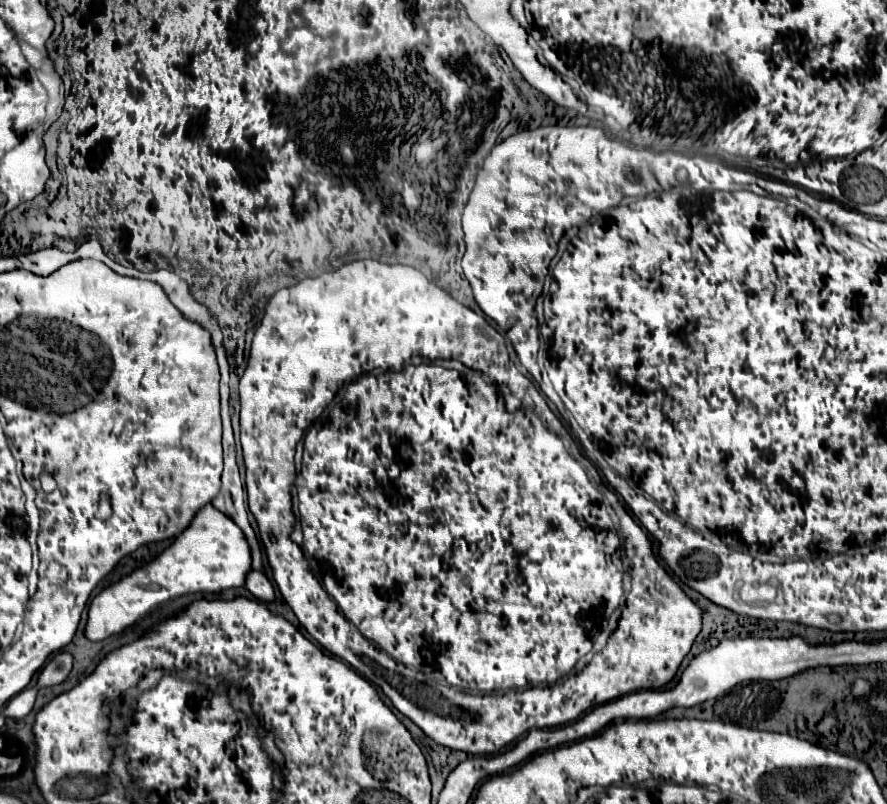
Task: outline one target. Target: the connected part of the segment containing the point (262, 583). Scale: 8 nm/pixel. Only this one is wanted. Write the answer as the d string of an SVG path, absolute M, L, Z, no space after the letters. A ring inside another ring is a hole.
M251 570L251 574L247 576L247 584L245 588L259 600L263 602L273 602L275 600L275 590L271 586L271 582L267 580L265 574L257 572L257 570Z

